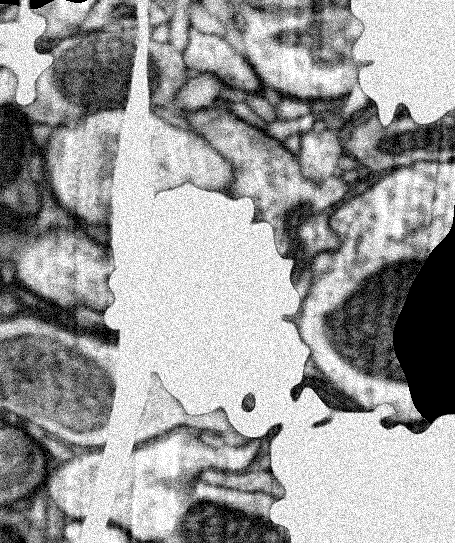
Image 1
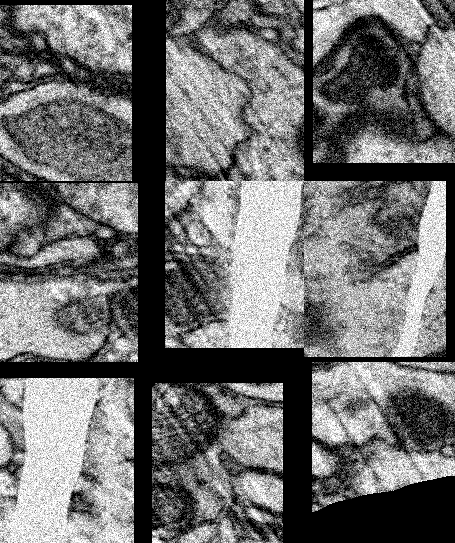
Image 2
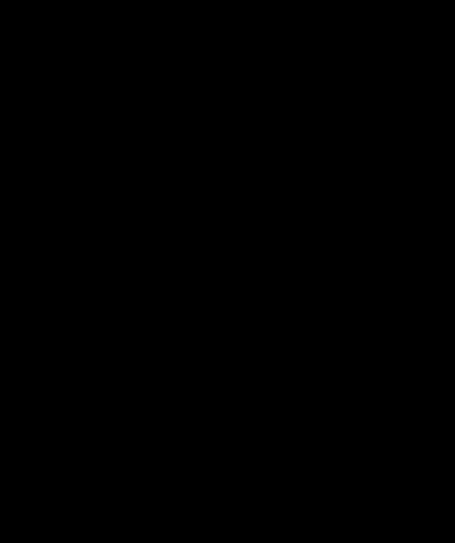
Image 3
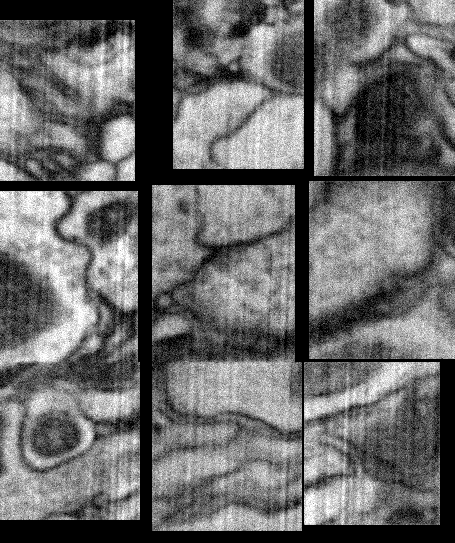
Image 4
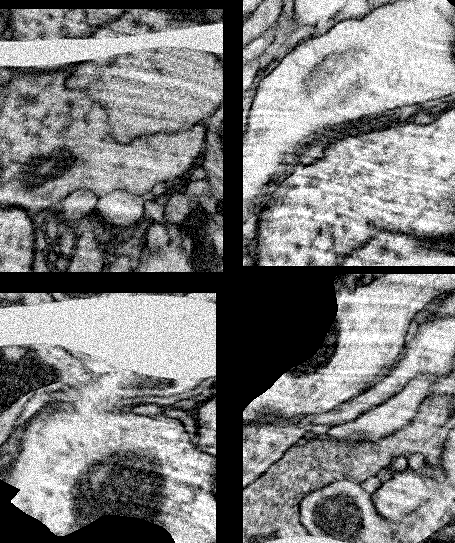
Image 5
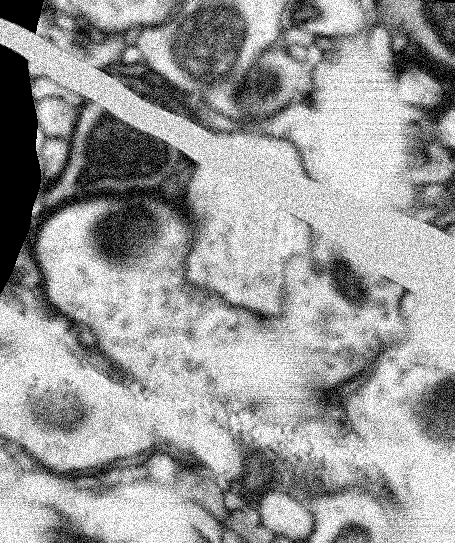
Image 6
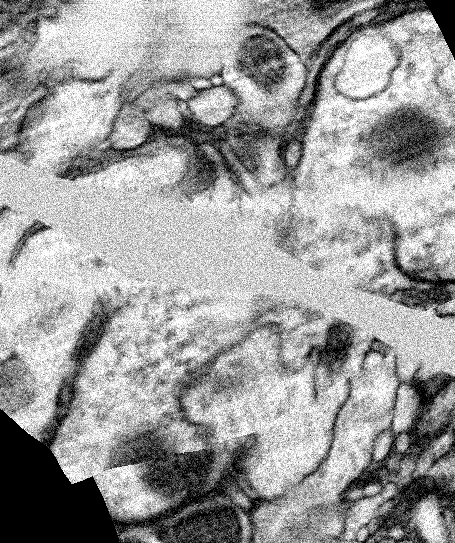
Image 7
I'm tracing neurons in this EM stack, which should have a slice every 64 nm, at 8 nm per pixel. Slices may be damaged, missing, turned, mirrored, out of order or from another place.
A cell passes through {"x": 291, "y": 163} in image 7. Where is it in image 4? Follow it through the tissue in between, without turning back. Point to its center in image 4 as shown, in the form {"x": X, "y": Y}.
{"x": 91, "y": 345}

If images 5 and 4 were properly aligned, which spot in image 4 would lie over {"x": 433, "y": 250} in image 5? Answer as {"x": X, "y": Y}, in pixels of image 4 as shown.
{"x": 326, "y": 169}

